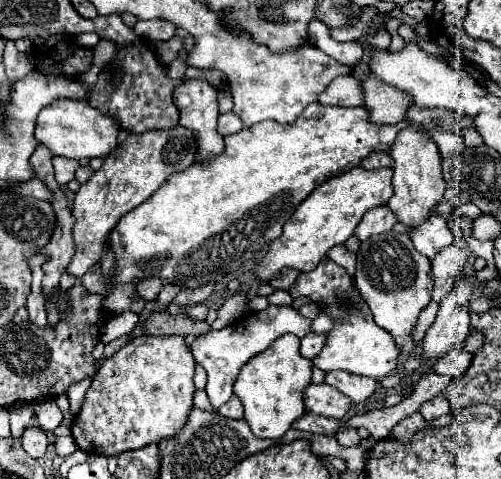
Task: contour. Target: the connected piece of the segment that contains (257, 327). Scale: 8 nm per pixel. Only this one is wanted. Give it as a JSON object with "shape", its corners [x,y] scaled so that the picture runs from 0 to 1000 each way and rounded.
{"shape":[[[533,639],[521,651],[509,651],[485,668],[473,668],[441,689],[421,689],[405,701],[393,701],[389,714],[381,718],[381,735],[393,752],[413,772],[413,827],[429,852],[445,848],[461,827],[465,827],[465,802],[473,793],[477,772],[513,739],[533,731],[545,710],[553,710],[565,697],[589,697],[597,706],[613,701],[621,693],[621,668],[605,664],[589,643],[581,639]]]}

